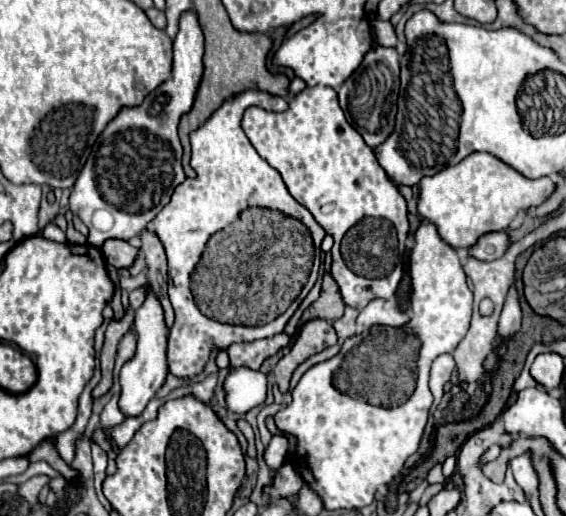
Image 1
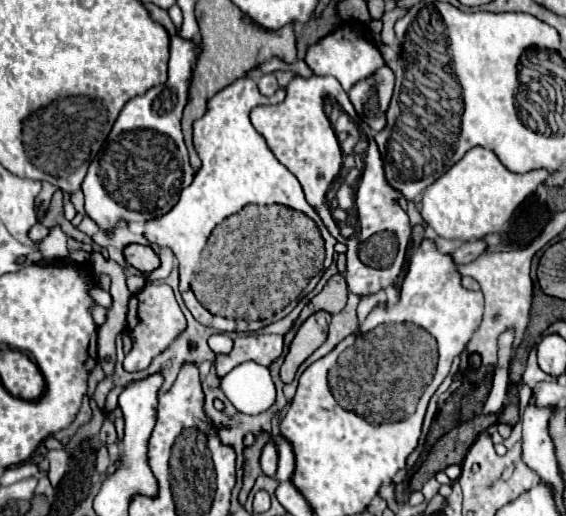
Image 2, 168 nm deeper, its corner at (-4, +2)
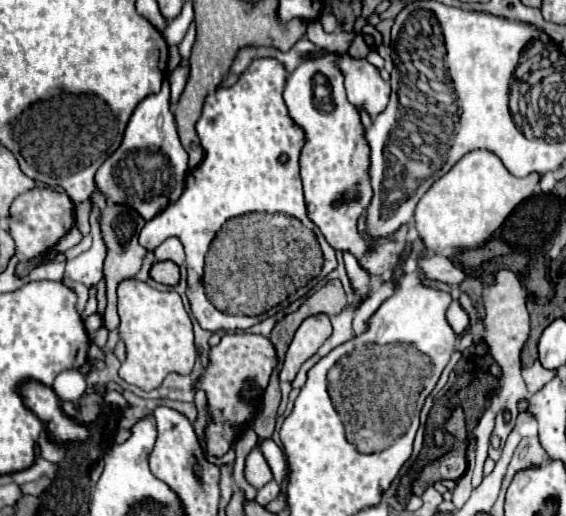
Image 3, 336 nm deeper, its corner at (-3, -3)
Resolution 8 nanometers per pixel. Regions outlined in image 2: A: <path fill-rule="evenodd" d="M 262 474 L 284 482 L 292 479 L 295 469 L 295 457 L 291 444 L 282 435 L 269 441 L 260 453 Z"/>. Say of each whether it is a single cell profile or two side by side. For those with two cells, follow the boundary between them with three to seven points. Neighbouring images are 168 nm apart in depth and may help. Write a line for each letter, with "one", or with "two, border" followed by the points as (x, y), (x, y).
A: two, border (274, 441), (273, 444), (277, 451), (277, 467), (274, 477)

